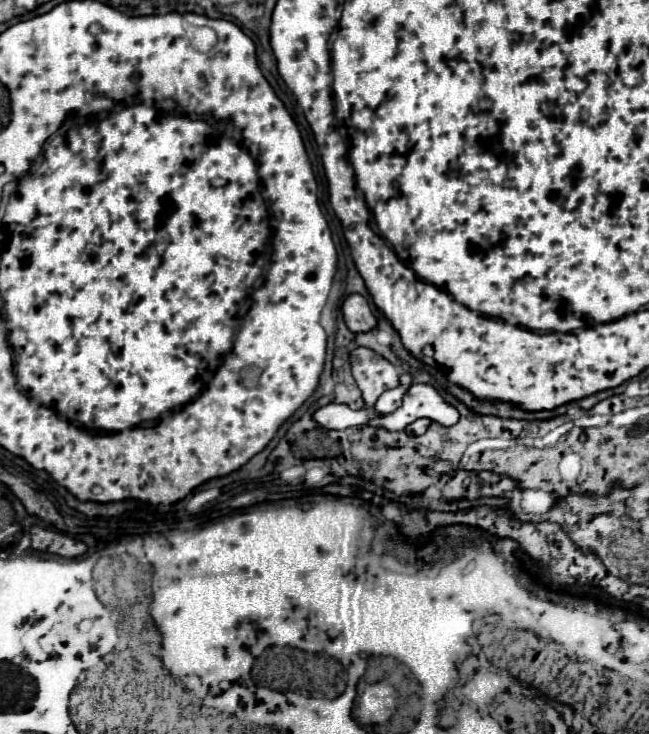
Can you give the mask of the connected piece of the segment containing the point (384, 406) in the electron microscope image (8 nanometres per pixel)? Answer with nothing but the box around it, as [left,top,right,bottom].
[375,374,413,414]

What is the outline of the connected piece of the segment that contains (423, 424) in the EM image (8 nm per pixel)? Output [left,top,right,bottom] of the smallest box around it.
[405,418,431,436]

